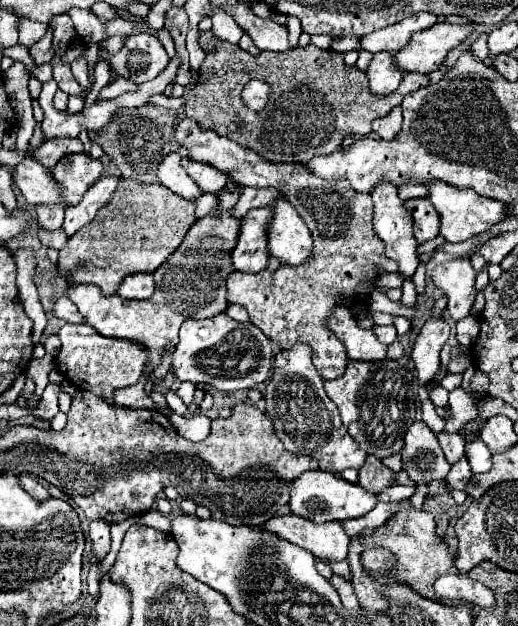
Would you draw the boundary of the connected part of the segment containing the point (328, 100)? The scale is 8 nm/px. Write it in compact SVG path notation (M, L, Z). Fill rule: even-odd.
M199 31L199 43L213 43L215 51L205 55L205 61L209 61L209 65L201 65L201 69L193 77L195 81L189 85L183 103L185 117L197 121L197 125L203 131L215 131L217 135L227 137L245 149L255 151L257 155L261 155L271 163L307 163L317 155L327 155L329 151L333 151L333 147L341 145L345 135L369 135L373 119L385 117L395 105L403 101L407 93L413 93L429 83L427 73L405 73L397 91L389 95L371 95L367 85L367 75L357 67L347 67L343 63L343 55L331 49L319 49L315 45L307 45L307 47L289 49L287 53L261 51L255 57L243 51L239 45L219 39L217 35L213 35L213 31ZM255 77L273 83L273 95L265 105L265 111L259 111L257 115L241 107L241 87Z

